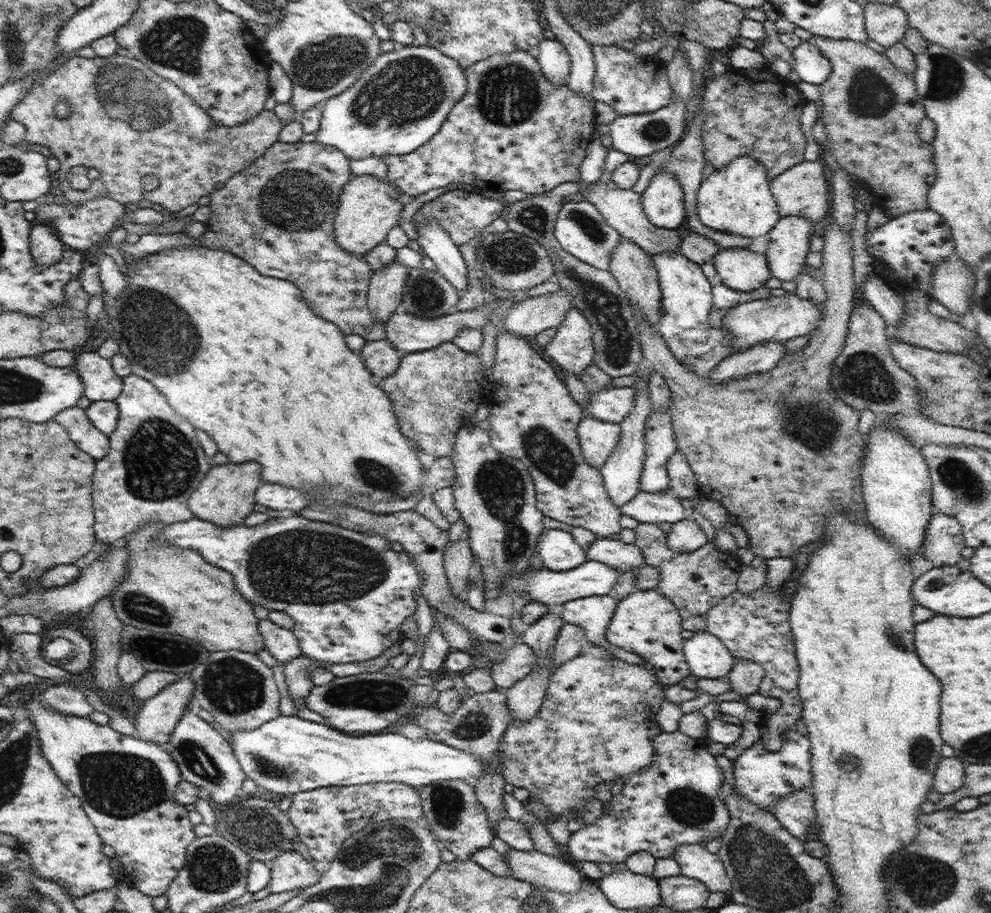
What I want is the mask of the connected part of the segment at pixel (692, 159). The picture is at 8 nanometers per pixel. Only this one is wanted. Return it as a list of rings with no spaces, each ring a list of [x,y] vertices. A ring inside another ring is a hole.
[[[700,109],[697,114],[693,117],[691,122],[687,125],[687,130],[685,135],[681,138],[681,141],[676,144],[673,151],[671,152],[671,158],[666,166],[660,168],[662,172],[670,172],[672,176],[678,178],[680,186],[682,186],[682,192],[684,192],[684,199],[686,202],[686,217],[688,217],[688,226],[690,230],[697,232],[698,235],[706,237],[720,246],[721,249],[738,247],[742,249],[748,248],[750,246],[752,239],[746,236],[740,236],[738,234],[729,234],[728,232],[720,232],[718,230],[711,229],[709,226],[704,226],[699,220],[697,214],[696,206],[696,194],[698,189],[700,189],[700,184],[703,181],[703,166],[707,163],[707,160],[704,158],[704,147],[701,137],[701,124],[704,121],[704,112]]]

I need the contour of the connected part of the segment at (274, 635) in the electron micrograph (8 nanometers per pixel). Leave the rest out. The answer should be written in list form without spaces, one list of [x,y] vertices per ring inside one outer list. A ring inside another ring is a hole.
[[[272,620],[259,621],[259,631],[263,636],[264,647],[272,654],[278,663],[286,664],[300,657],[299,640],[292,630],[274,624]]]

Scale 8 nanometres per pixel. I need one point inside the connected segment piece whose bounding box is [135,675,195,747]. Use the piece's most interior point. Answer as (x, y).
(159, 717)

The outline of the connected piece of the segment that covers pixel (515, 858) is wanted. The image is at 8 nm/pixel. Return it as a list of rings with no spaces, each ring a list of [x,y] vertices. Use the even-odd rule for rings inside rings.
[[[513,848],[504,856],[514,878],[545,886],[548,891],[579,892],[586,879],[578,865],[540,851]]]

